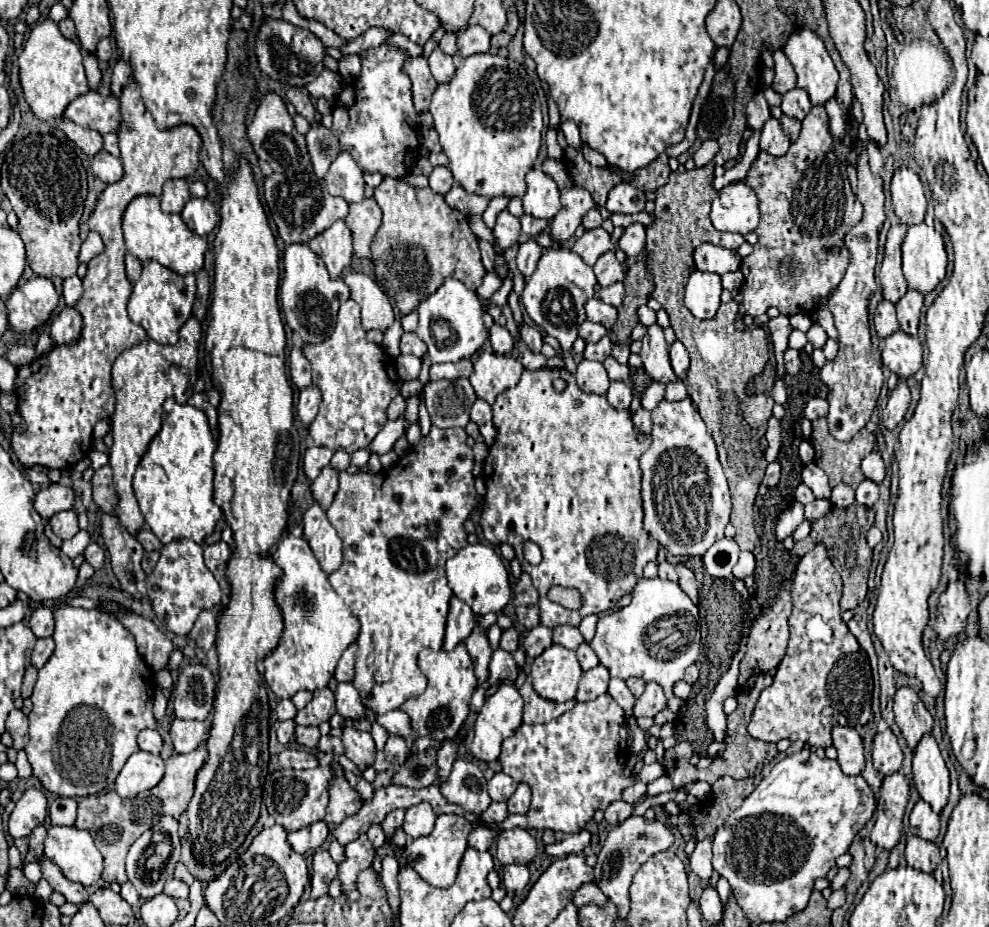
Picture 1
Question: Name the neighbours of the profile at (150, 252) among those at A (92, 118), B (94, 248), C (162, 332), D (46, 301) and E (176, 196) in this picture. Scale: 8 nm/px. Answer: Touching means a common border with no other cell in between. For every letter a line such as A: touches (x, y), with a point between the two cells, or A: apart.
A: apart
B: apart
C: touches (169, 268)
D: apart
E: touches (166, 212)

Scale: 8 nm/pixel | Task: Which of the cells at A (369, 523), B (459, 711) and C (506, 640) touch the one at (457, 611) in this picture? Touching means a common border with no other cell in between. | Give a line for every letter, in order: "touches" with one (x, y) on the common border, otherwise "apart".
A: touches (446, 620)
B: touches (452, 648)
C: apart

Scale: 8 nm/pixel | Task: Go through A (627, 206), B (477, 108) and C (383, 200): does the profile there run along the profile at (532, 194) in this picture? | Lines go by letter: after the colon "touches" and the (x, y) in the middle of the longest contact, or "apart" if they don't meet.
A: apart
B: touches (526, 182)
C: apart

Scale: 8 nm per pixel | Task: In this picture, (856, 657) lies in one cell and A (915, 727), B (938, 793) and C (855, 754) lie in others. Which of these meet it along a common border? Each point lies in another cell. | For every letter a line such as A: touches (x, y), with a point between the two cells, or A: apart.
A: apart
B: apart
C: touches (838, 724)

